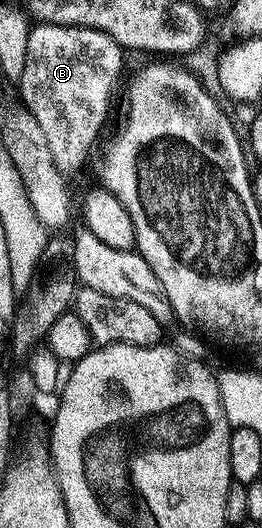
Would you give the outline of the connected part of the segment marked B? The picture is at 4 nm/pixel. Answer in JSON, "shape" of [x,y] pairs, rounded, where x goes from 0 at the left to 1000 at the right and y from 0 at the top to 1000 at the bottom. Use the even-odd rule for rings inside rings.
{"shape":[[[149,44],[118,51],[107,117],[76,153],[76,189],[183,261],[214,314],[271,330],[324,307],[344,278],[405,235],[420,188],[466,136],[473,95],[412,64],[363,53]]]}

